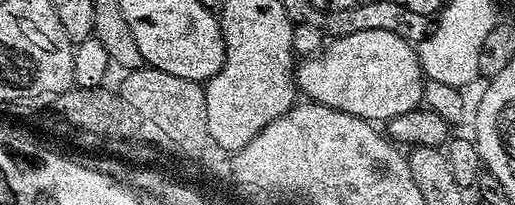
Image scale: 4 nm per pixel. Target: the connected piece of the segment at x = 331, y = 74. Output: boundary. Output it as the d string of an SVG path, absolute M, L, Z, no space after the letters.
M364 30L334 37L316 56L302 57L296 63L295 77L298 91L306 99L374 124L388 123L395 116L403 116L403 112L418 109L425 97L427 81L421 73L421 61L417 58L414 43L386 30Z

